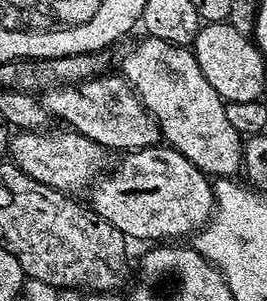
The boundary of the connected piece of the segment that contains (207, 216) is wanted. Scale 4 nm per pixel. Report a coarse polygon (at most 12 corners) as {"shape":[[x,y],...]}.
{"shape":[[137,148],[91,185],[129,241],[191,237],[213,181],[178,150]]}

